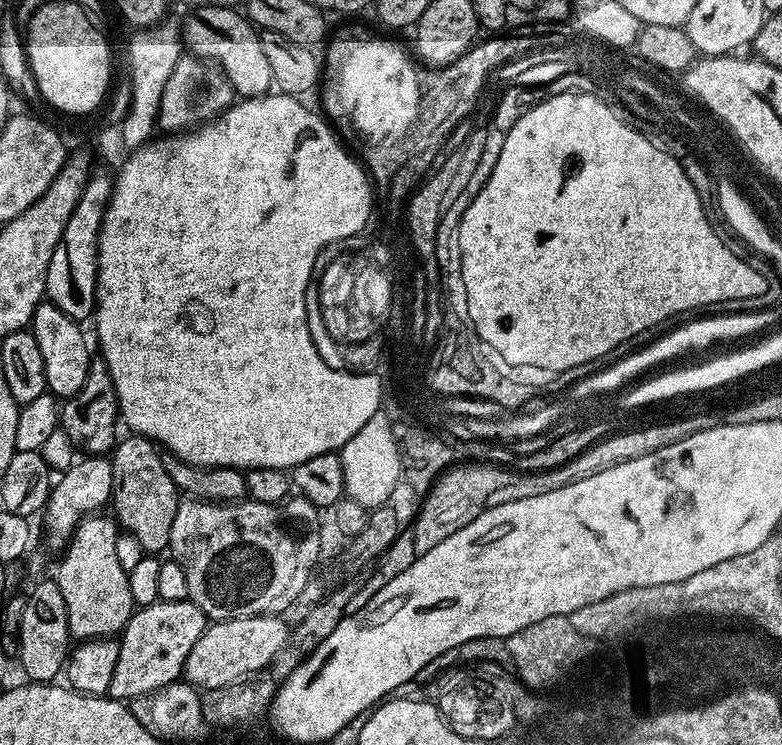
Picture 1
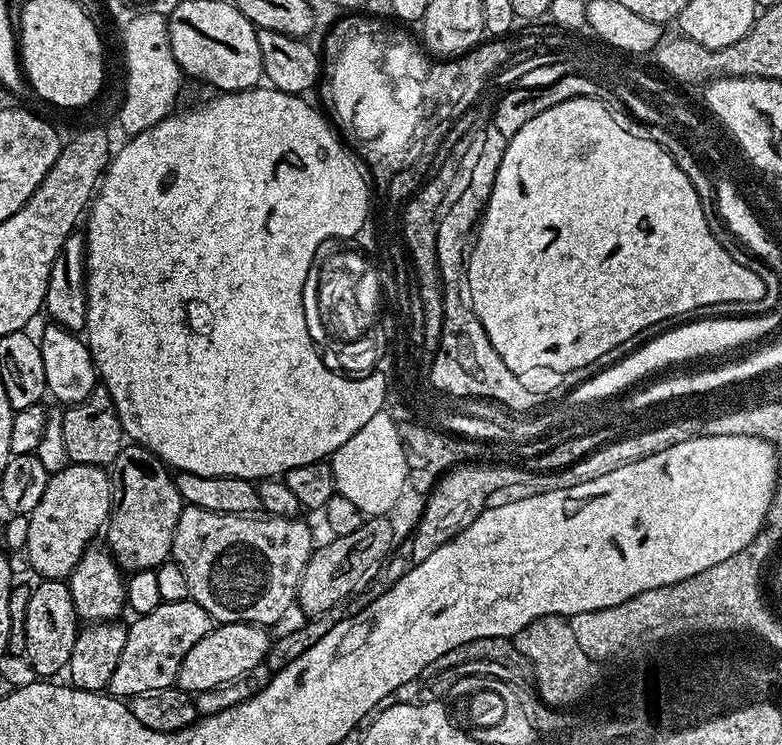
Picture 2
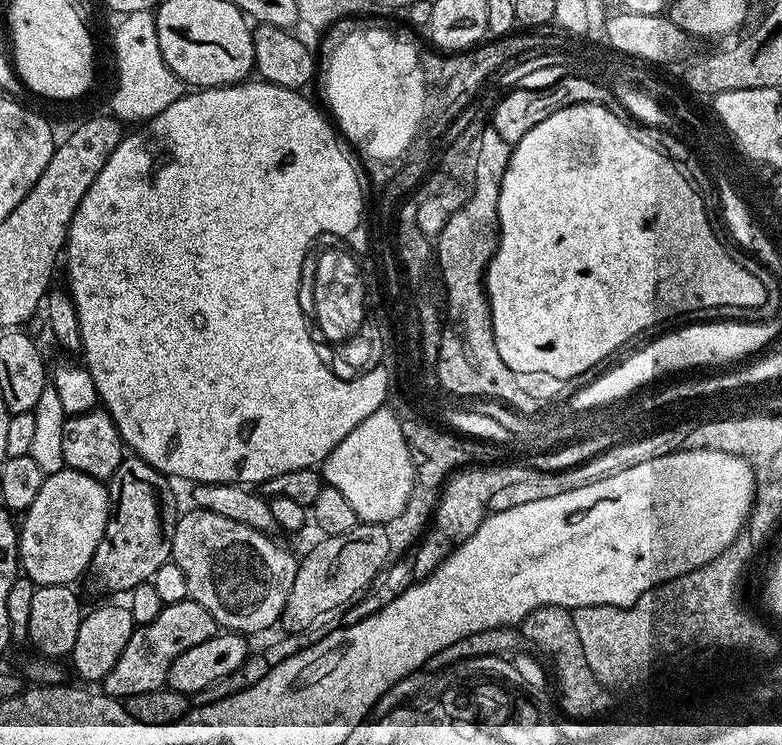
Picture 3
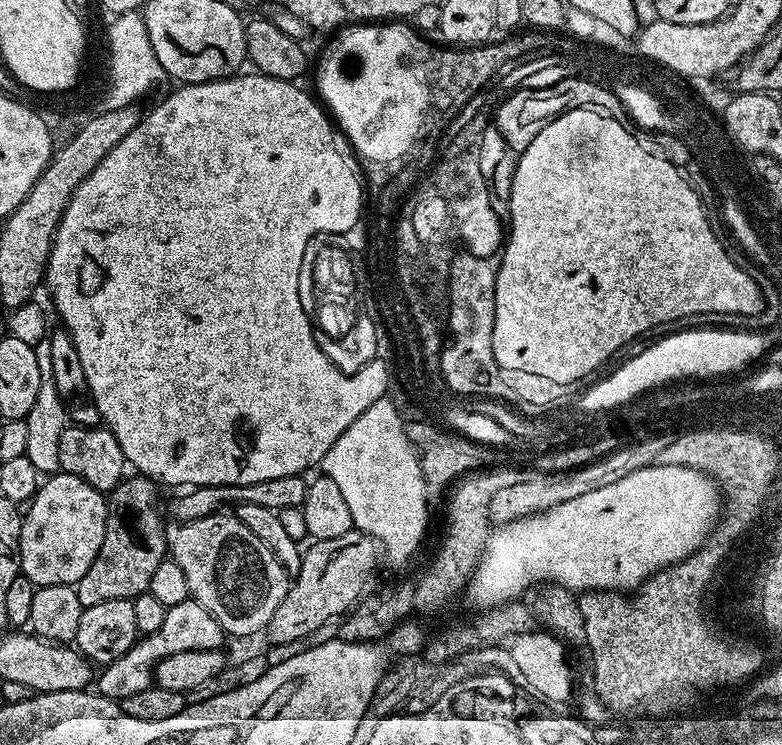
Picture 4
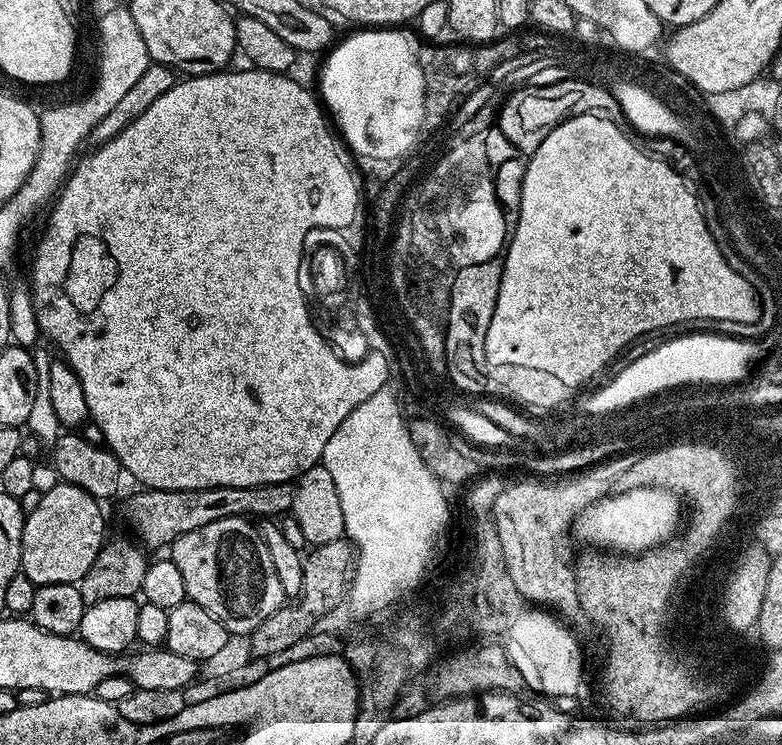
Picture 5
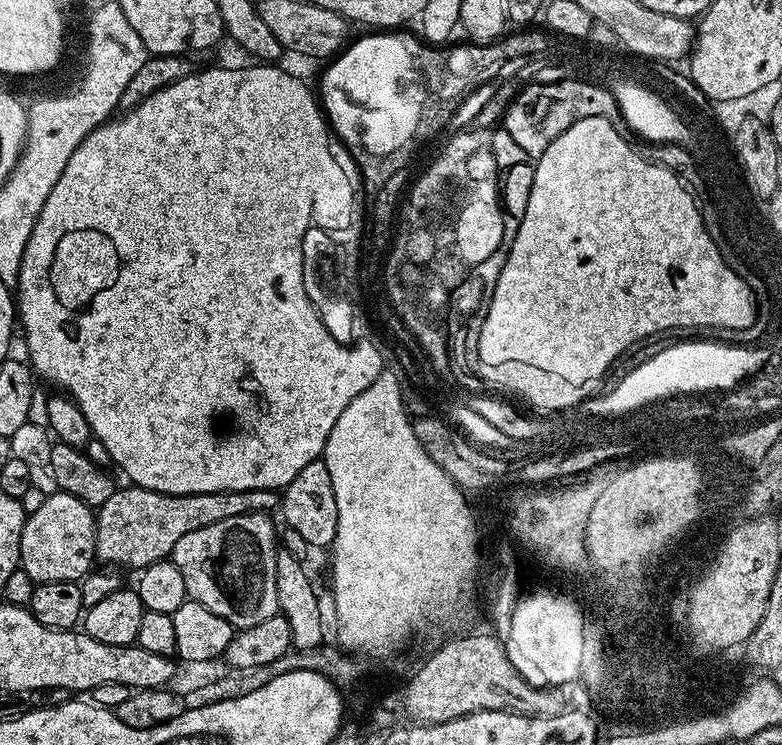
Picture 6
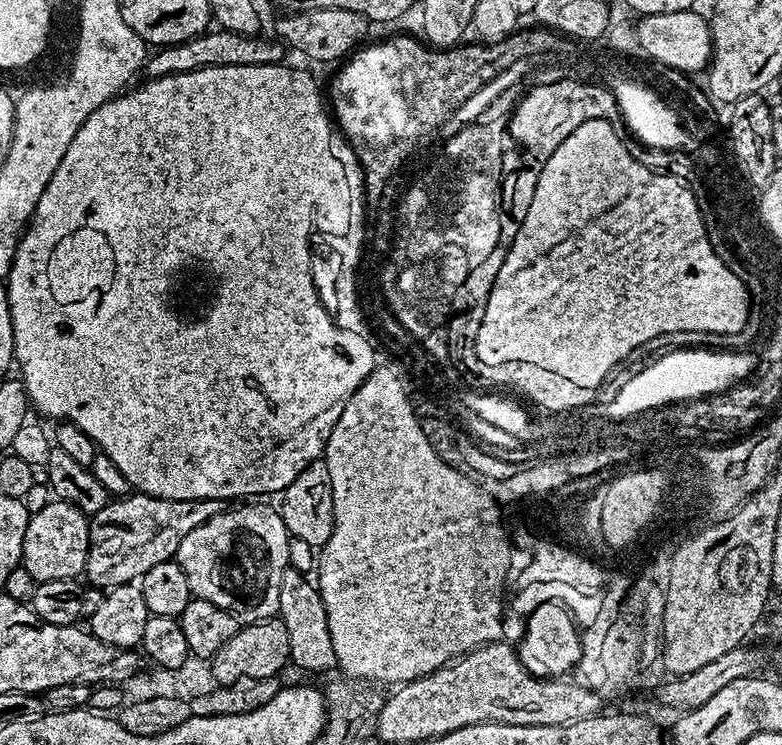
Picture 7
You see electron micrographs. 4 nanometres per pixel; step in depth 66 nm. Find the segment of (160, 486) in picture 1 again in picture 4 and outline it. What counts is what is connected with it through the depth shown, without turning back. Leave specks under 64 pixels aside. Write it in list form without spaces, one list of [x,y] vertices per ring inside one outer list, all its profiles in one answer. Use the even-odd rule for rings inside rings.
[[[132,474],[121,480],[107,497],[108,517],[102,546],[89,570],[74,585],[78,602],[84,609],[98,606],[98,602],[133,601],[148,591],[151,575],[166,558],[164,520],[156,509],[160,504],[159,491],[161,489],[155,480]]]

